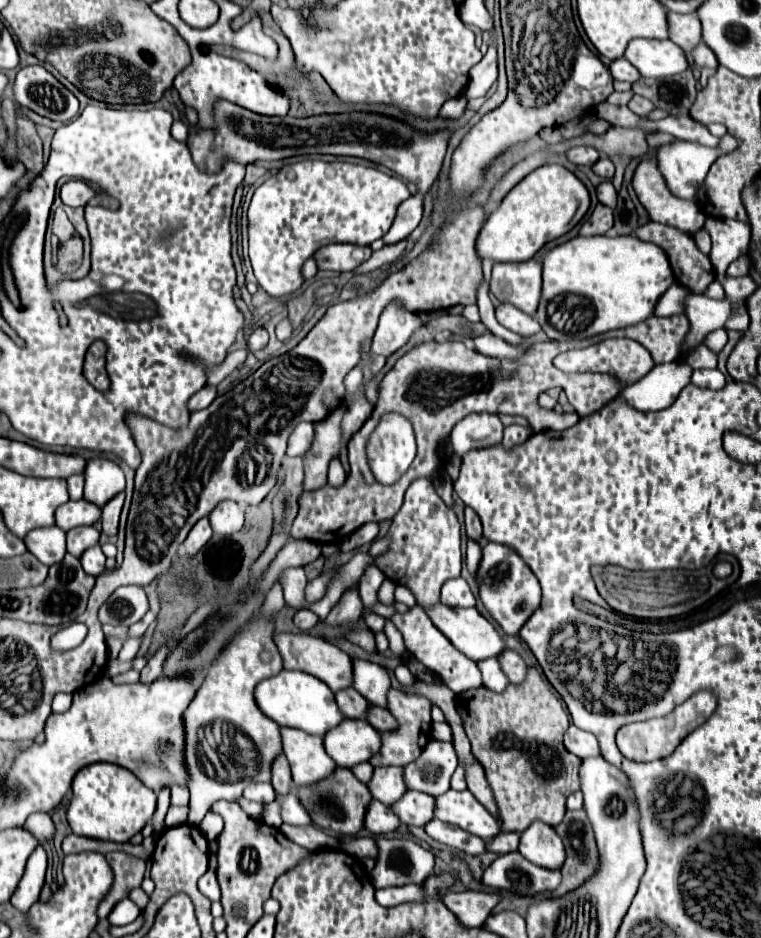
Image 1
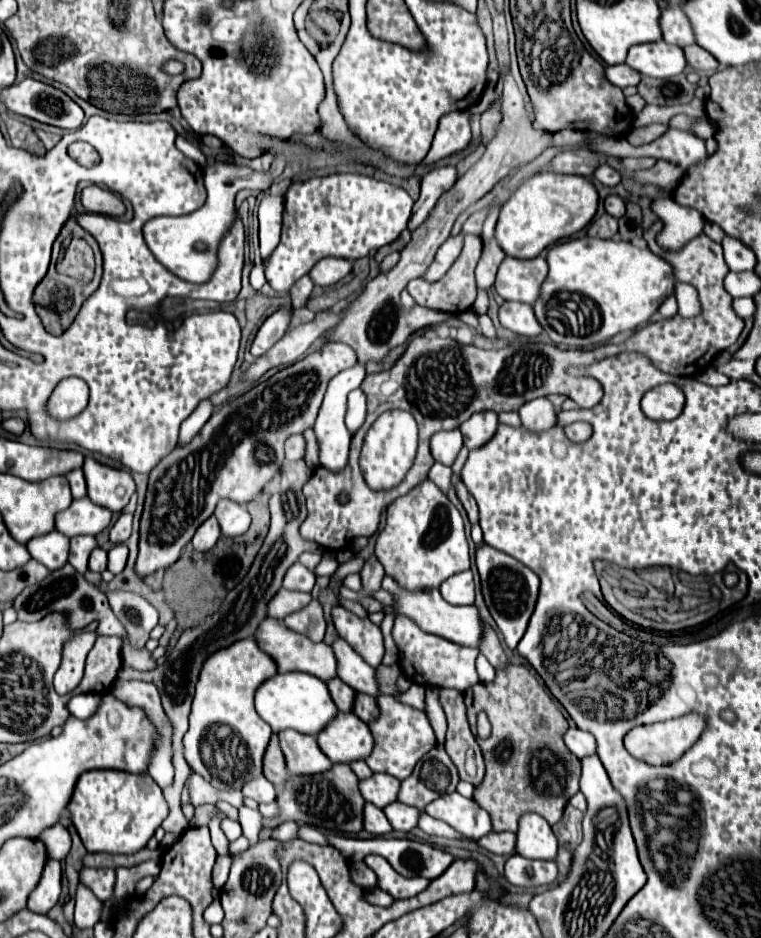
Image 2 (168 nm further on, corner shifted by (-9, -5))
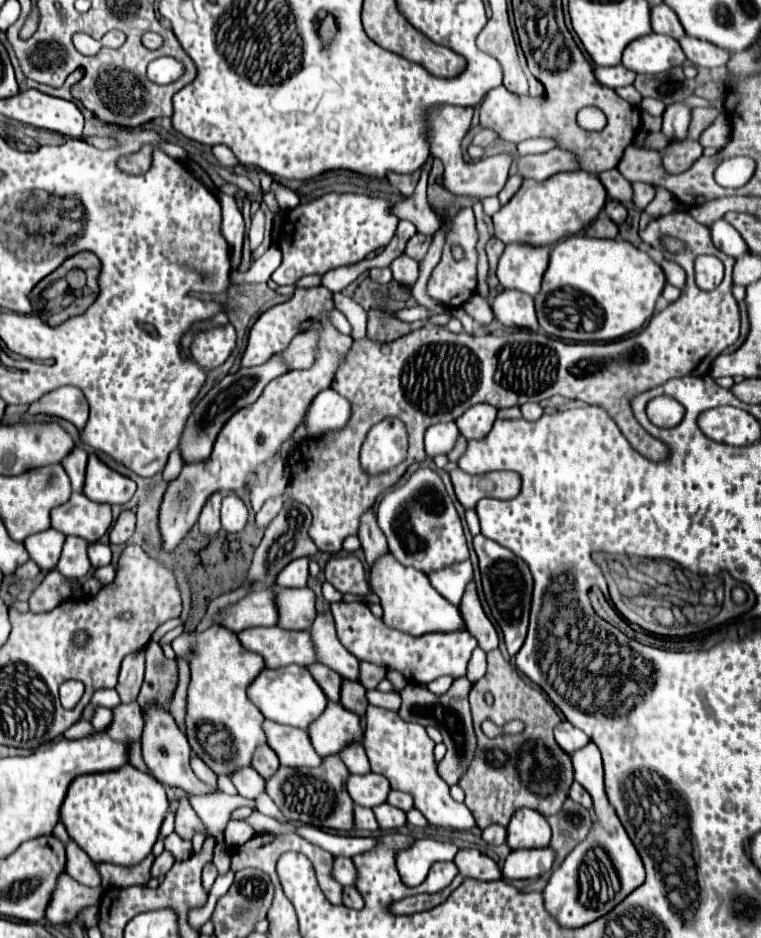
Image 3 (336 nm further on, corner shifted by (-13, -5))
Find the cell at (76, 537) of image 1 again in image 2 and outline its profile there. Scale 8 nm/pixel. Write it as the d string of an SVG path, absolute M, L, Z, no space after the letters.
M78 535L70 539L70 557L68 563L78 569L78 573L86 573L88 569L88 557L98 547L94 535Z

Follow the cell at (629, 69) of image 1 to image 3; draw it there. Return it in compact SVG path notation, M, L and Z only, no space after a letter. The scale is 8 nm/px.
M614 65L614 67L594 67L594 77L610 87L610 89L618 89L624 85L632 85L636 75L632 71L628 71L624 65Z

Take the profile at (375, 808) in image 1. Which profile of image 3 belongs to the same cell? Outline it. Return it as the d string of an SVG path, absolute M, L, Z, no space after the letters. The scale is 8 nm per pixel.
M354 805L354 827L356 827L356 829L378 831L378 823L374 821L374 813L372 813L372 809Z

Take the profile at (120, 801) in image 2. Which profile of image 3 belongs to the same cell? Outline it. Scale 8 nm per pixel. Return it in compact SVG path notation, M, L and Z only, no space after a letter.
M122 765L114 771L76 777L60 807L60 817L68 835L94 863L132 867L152 851L166 811L168 799L164 785L132 765Z

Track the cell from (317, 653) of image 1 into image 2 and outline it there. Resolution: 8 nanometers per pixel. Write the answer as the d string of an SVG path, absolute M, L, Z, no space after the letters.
M266 617L266 621L262 621L262 625L256 631L256 637L258 637L260 649L270 653L270 657L276 661L278 673L302 671L302 673L310 673L322 681L330 681L330 679L338 677L338 661L336 661L334 649L330 645L326 645L322 641L312 643L306 635L298 635L296 631L288 629L282 621L278 621L274 617Z

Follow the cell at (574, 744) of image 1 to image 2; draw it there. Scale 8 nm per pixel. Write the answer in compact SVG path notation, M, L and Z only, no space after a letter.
M572 725L572 727L566 731L564 743L566 743L566 747L568 747L578 759L596 755L596 739L594 739L590 733L580 731L576 725Z

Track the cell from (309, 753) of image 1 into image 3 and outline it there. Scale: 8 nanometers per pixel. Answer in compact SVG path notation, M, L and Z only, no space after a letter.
M264 721L262 729L266 733L266 743L280 759L280 765L286 767L318 767L322 757L310 745L310 737L304 729L290 725Z

